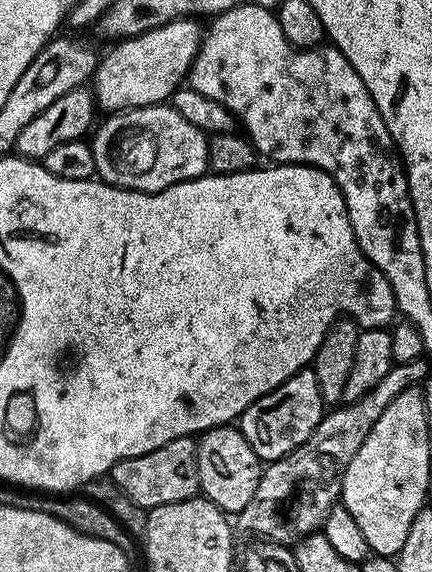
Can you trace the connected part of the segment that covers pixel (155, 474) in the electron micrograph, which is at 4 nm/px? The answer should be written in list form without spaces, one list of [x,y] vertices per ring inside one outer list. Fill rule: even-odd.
[[[193,437],[168,440],[160,448],[152,452],[144,452],[144,456],[121,458],[112,471],[114,483],[136,504],[140,504],[149,512],[164,504],[176,504],[189,498],[199,497],[200,476],[198,475],[198,443]]]

